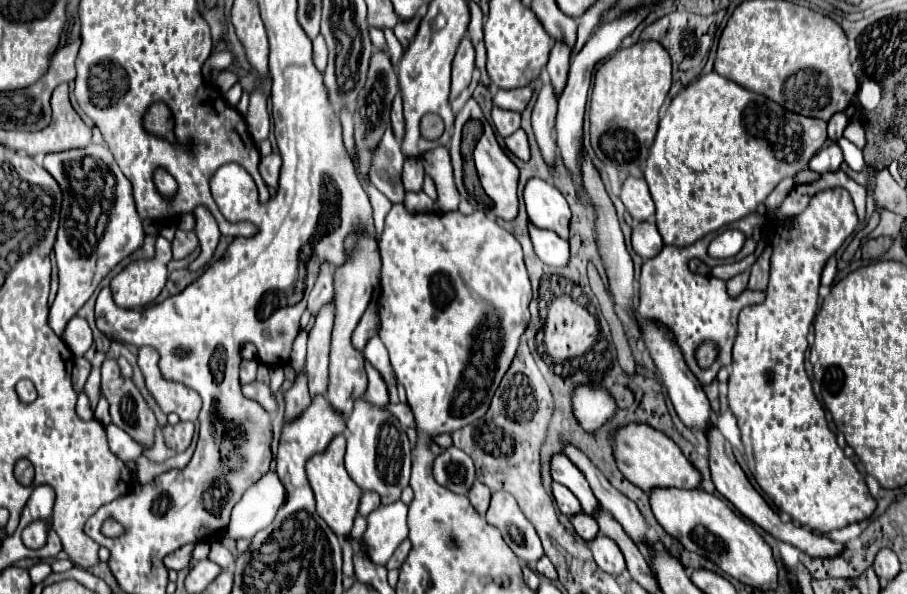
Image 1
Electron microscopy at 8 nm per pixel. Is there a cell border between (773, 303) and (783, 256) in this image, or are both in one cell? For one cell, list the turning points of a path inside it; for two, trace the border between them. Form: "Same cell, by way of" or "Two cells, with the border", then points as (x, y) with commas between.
Same cell, by way of (777, 281)

